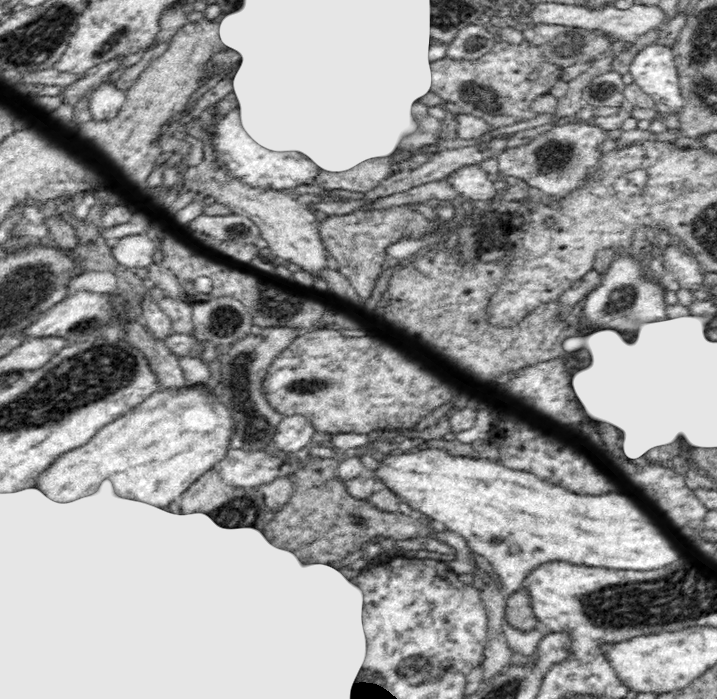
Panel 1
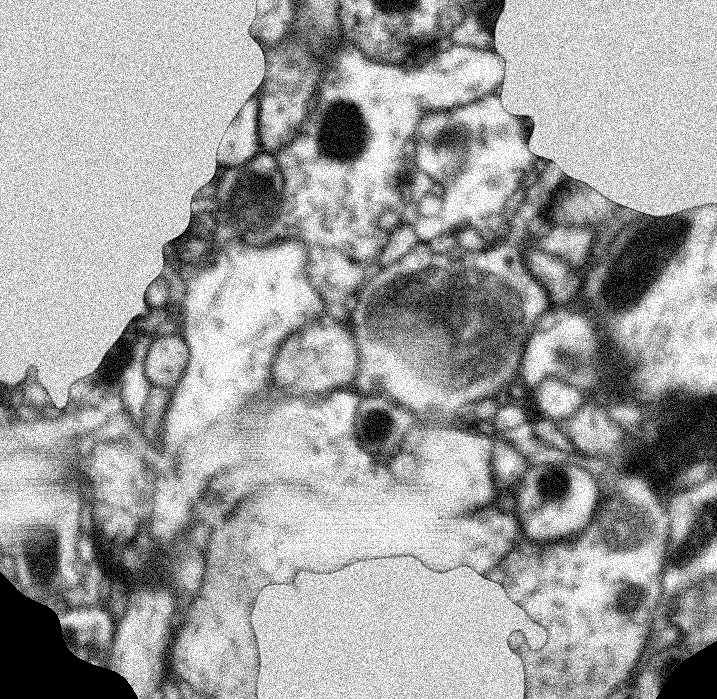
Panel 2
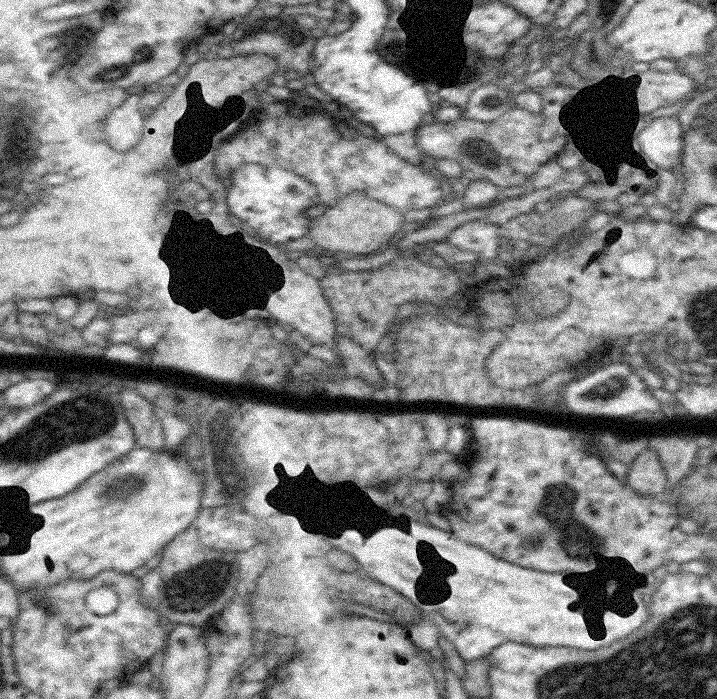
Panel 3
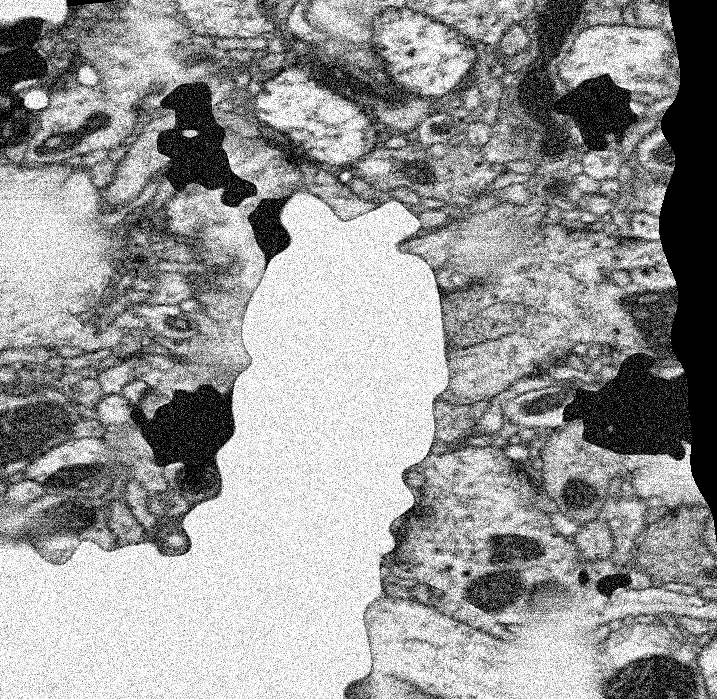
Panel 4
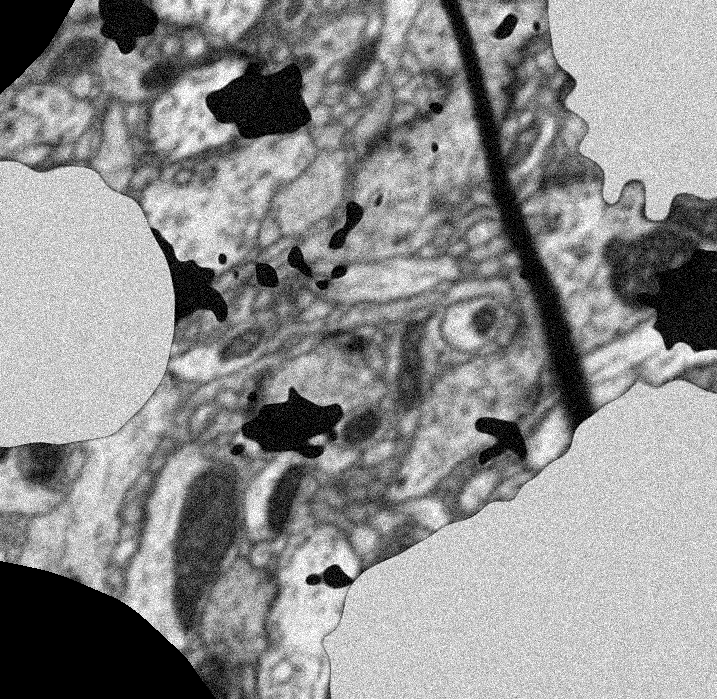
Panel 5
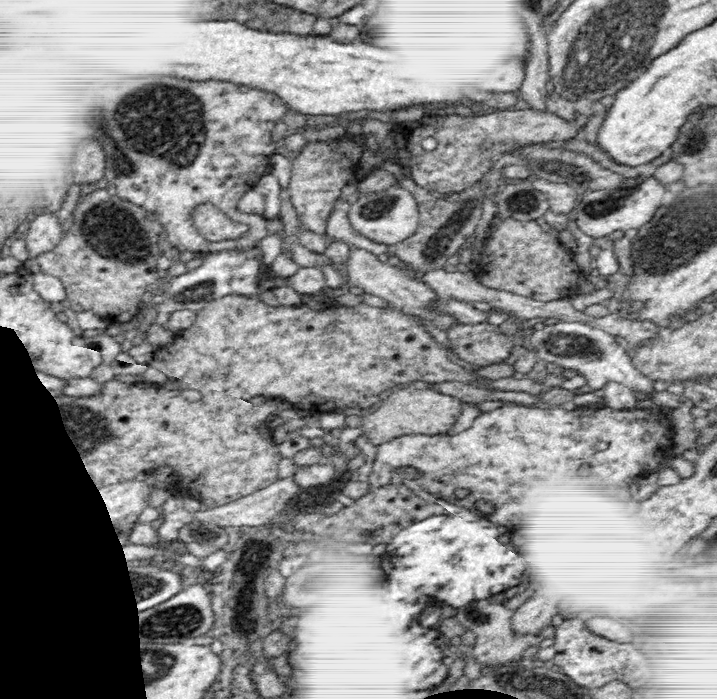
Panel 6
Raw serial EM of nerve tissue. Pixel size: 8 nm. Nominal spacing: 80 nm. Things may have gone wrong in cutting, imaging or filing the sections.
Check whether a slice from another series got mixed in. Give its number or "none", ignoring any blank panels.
2

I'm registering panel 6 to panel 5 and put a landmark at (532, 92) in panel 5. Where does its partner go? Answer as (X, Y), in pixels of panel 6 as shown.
(144, 332)

